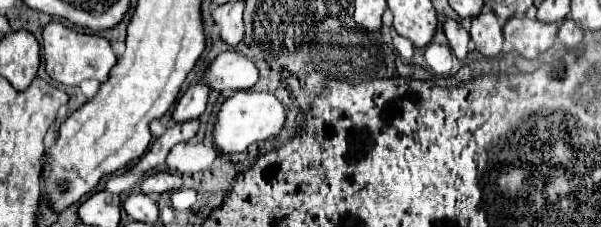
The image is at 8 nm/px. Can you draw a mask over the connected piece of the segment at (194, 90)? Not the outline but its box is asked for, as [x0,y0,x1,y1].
[173,80,211,122]

